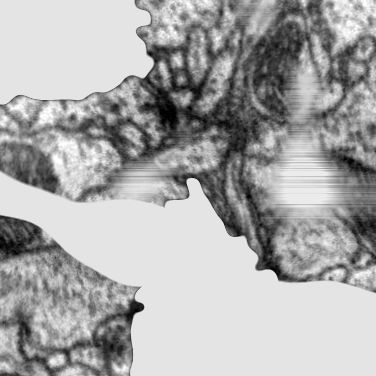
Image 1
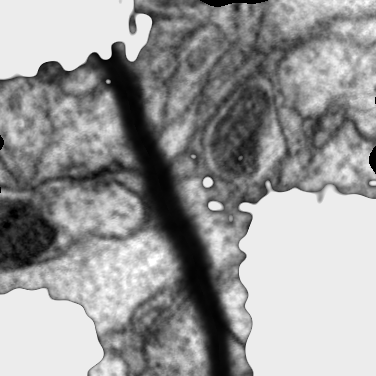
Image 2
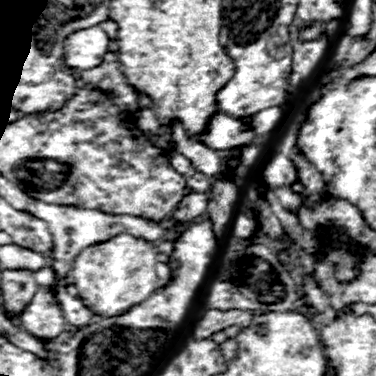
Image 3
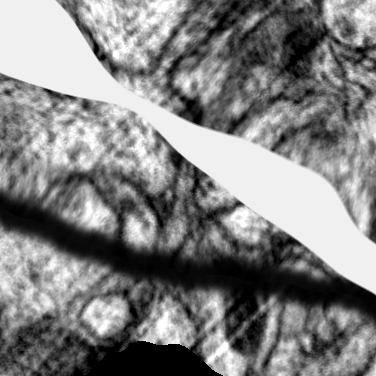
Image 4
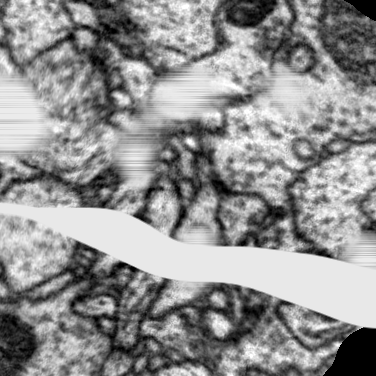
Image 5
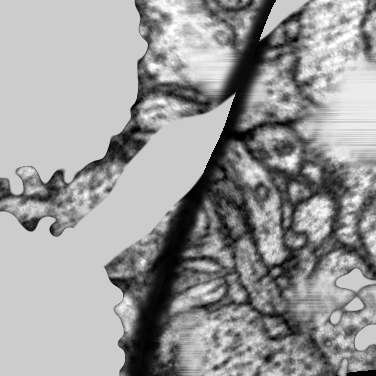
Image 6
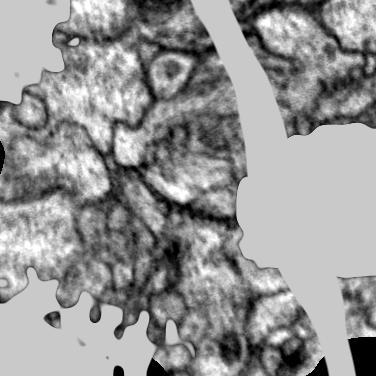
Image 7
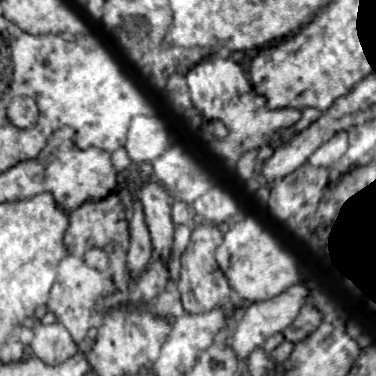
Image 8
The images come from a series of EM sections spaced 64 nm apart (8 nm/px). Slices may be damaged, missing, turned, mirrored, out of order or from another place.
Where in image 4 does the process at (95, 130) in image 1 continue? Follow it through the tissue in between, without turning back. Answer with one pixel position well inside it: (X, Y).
(129, 194)

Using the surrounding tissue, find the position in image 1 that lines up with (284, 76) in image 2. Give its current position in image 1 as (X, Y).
(316, 13)

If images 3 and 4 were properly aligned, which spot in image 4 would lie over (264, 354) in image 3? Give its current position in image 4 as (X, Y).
(369, 21)

